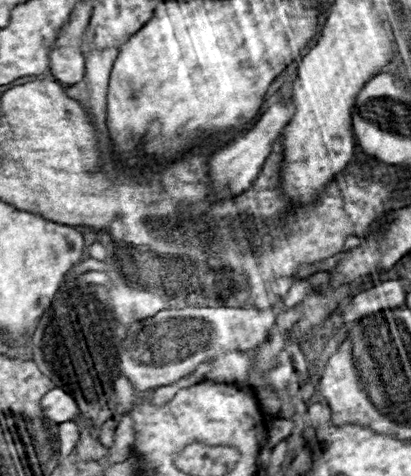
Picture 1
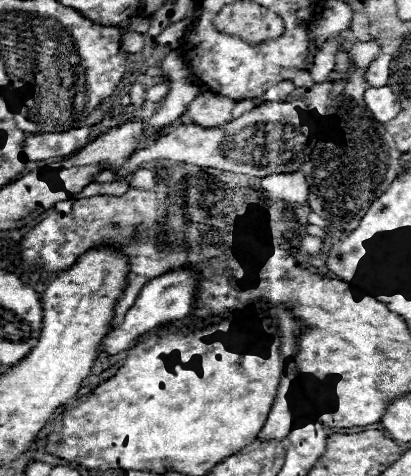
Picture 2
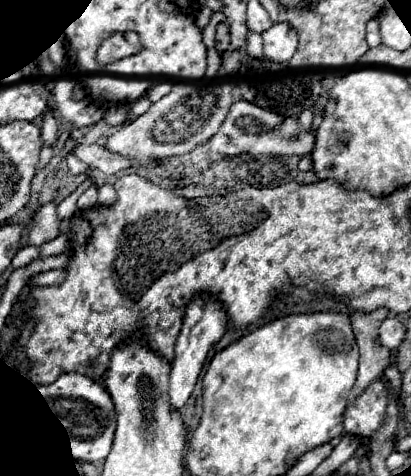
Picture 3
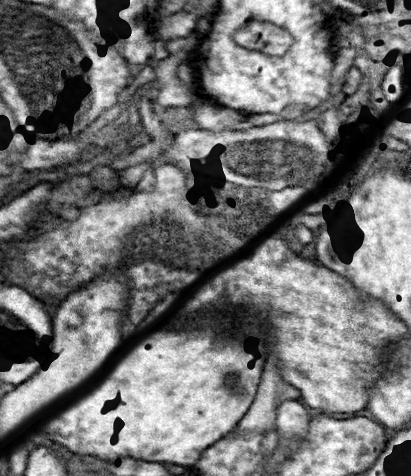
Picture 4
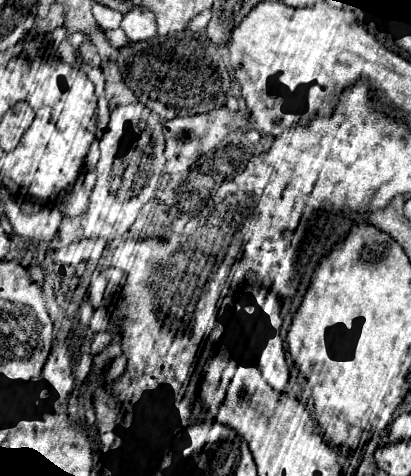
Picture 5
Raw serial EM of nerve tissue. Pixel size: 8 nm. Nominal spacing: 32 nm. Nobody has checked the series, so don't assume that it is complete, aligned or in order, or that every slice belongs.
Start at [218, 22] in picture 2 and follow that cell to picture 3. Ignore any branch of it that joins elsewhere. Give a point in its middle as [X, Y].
[123, 45]

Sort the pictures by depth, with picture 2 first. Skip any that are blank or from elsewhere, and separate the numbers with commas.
2, 1, 4, 5, 3

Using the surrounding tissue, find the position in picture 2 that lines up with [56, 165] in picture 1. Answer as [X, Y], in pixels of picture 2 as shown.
[338, 339]

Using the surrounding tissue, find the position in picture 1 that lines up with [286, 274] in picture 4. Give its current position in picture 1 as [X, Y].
[106, 209]

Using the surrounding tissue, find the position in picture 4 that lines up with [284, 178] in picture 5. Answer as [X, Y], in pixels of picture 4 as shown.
[277, 279]

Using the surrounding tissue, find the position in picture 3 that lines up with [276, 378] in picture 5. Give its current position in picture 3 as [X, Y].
[179, 386]

